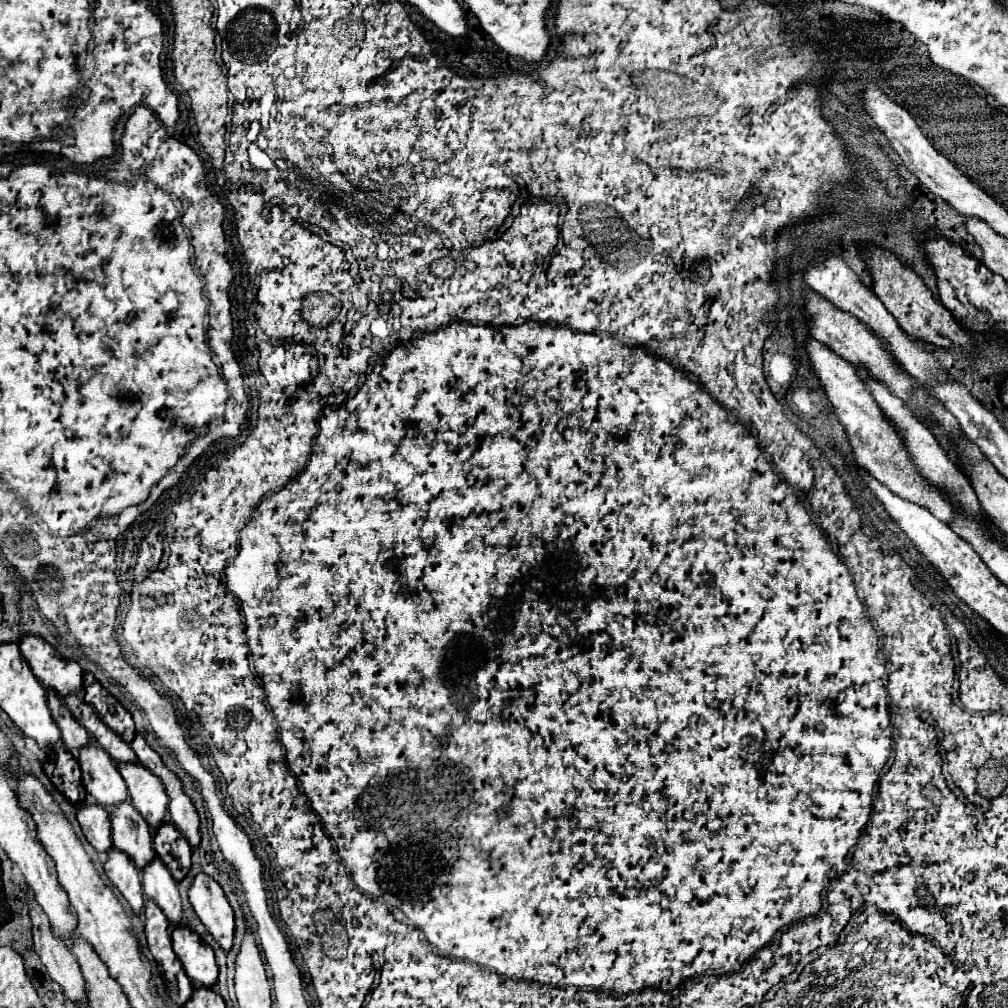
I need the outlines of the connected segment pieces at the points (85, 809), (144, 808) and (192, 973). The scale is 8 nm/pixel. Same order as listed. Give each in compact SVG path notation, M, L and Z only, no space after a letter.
M82 805L78 811L80 827L88 839L88 843L100 851L108 853L112 849L112 835L110 835L110 815L106 809L98 805Z
M134 763L134 767L120 767L120 773L126 779L132 805L146 819L150 829L156 831L164 823L162 819L168 817L168 797L160 779L140 763Z
M182 927L182 931L174 931L172 941L174 953L182 961L186 975L196 985L212 989L218 983L218 965L214 961L214 951L186 927Z

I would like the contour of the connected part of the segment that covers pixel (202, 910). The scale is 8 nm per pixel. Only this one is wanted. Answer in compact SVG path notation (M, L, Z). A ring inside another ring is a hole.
M198 873L188 897L206 931L228 953L234 943L234 913L222 887L212 877Z

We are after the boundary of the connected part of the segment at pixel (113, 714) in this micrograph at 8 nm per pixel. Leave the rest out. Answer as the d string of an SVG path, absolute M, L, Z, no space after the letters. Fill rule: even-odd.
M90 673L84 675L84 701L96 709L100 719L114 733L118 733L126 743L132 743L132 739L136 737L132 715L110 693L106 693Z

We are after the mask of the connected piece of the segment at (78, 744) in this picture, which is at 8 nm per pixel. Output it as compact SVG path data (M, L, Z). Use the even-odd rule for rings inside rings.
M48 693L48 707L52 711L52 717L62 733L62 741L64 747L72 753L76 753L78 749L86 747L90 743L90 735L88 731L70 715L70 711L66 709L64 703L58 703L58 699L54 699L54 695Z

